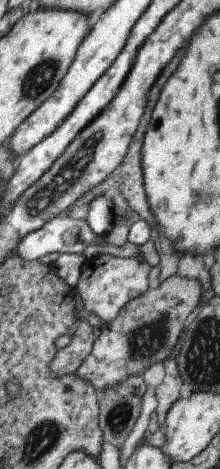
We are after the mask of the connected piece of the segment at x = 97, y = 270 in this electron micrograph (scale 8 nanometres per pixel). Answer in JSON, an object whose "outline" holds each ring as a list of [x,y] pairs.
{"outline":[[[95,254],[85,261],[82,277],[75,289],[75,296],[84,303],[88,312],[93,312],[102,325],[113,322],[127,301],[143,294],[149,286],[149,266],[143,259],[124,258],[113,255]]]}

